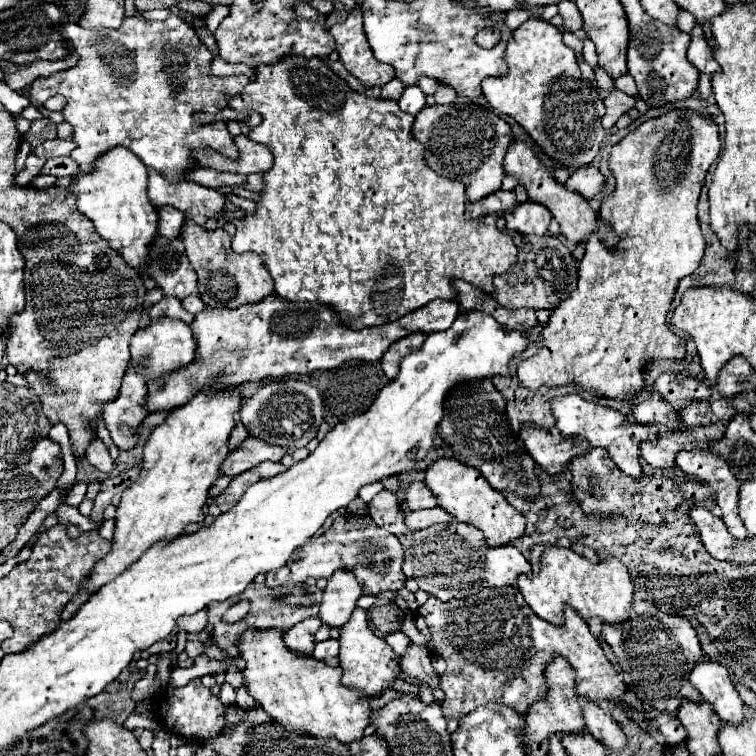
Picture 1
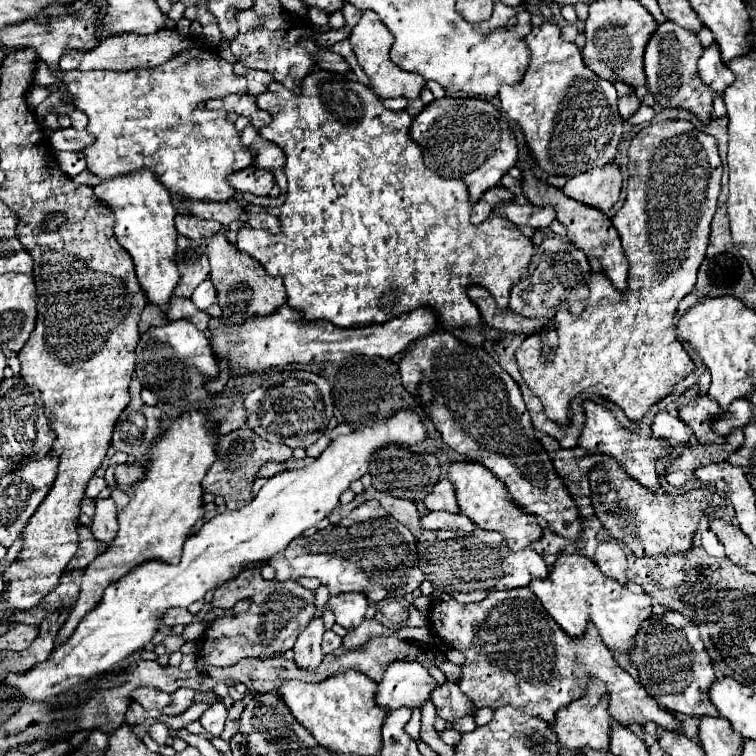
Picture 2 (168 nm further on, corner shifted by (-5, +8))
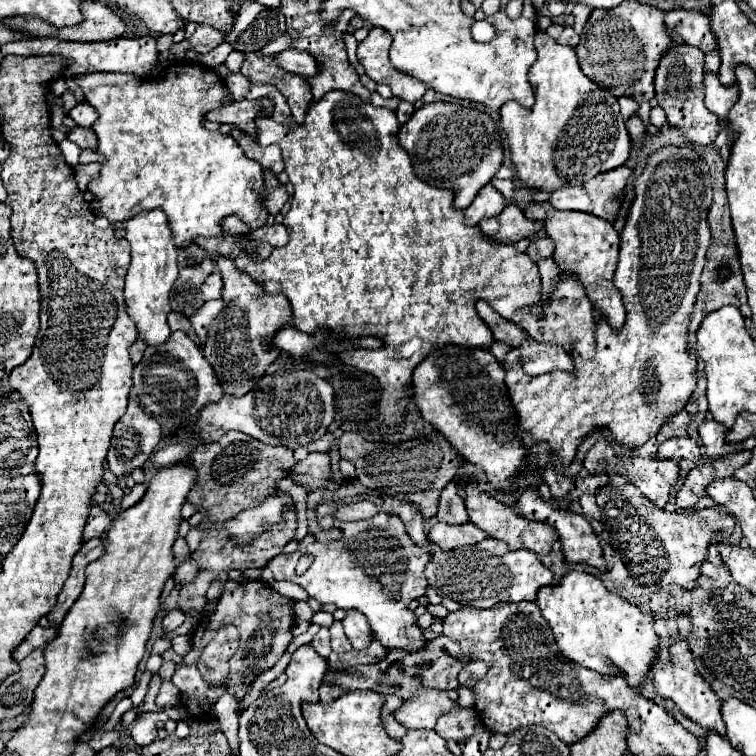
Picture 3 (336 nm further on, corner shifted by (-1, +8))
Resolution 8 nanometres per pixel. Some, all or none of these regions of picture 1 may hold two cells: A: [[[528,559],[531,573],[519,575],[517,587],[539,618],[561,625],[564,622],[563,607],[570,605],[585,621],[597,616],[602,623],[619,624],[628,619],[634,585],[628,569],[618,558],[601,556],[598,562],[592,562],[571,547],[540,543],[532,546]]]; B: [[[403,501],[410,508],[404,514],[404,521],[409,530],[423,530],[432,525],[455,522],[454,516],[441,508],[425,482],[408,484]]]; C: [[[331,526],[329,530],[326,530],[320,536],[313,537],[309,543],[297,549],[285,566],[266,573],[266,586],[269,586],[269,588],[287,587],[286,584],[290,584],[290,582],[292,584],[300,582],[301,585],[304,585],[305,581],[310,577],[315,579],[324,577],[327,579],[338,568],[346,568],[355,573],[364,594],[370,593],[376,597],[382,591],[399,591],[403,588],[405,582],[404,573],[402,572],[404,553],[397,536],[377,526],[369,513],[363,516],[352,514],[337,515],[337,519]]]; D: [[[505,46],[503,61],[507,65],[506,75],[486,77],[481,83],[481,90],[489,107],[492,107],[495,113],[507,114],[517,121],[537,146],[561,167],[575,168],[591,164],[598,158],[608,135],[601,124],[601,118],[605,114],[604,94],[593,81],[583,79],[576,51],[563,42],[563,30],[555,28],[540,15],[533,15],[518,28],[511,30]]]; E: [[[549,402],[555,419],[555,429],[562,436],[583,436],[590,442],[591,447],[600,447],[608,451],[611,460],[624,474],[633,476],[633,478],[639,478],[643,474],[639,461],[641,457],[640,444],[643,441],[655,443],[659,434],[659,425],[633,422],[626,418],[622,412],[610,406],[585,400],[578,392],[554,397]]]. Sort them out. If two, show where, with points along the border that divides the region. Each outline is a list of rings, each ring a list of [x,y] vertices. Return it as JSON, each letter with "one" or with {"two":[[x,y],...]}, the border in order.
{"A":"one","B":{"two":[[438,506],[424,507],[410,510]]},"C":"one","D":"one","E":"one"}

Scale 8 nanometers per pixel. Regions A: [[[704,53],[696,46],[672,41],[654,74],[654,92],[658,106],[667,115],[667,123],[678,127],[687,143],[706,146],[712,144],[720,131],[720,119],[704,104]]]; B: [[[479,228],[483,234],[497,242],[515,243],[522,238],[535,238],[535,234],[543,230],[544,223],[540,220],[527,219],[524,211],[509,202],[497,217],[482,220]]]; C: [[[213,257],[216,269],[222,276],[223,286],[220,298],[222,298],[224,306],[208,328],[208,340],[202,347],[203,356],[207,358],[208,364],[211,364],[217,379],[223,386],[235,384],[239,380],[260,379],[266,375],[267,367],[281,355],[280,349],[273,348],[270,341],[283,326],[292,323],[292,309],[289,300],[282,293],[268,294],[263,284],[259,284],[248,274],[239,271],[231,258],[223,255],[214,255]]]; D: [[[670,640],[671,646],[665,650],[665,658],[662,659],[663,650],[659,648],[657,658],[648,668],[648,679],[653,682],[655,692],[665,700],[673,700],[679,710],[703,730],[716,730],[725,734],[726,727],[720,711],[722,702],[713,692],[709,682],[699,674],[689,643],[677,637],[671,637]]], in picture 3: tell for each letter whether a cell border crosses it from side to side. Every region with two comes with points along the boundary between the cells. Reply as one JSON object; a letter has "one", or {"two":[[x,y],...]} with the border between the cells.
{"A":"one","B":"one","C":"one","D":"one"}

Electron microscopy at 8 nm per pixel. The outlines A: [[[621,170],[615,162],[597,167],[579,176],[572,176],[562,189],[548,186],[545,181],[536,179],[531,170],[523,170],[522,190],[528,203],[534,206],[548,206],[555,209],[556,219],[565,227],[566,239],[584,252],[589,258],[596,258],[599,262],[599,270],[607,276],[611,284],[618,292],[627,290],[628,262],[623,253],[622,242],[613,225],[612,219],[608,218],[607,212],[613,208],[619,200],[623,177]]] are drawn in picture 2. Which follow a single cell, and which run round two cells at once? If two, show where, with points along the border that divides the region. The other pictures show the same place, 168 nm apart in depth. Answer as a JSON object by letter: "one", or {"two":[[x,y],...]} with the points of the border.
{"A":{"two":[[562,189],[561,192],[563,194],[606,213]]}}

